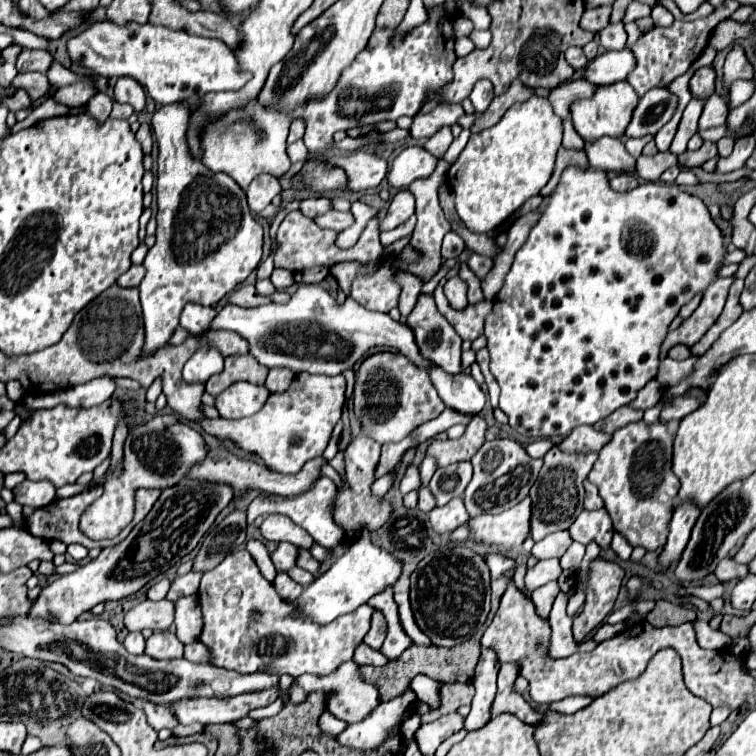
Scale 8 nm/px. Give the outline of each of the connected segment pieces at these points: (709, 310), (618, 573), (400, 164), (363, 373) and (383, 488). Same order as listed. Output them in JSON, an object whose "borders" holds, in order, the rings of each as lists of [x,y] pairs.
{"borders":[[[[734,276],[716,278],[716,282],[712,282],[706,288],[704,298],[702,298],[700,306],[694,310],[694,314],[688,320],[684,320],[678,330],[668,332],[660,348],[660,360],[667,357],[668,351],[674,345],[684,344],[684,346],[692,348],[706,334],[706,330],[718,320],[718,316],[724,308],[732,280],[734,280]]],[[[594,560],[586,580],[586,602],[580,614],[574,616],[572,634],[576,642],[584,642],[612,612],[620,592],[624,570],[616,562]]],[[[412,146],[406,148],[400,156],[394,158],[390,170],[388,170],[388,184],[396,190],[408,188],[418,178],[428,178],[438,164],[438,158],[426,152],[424,148]]],[[[378,352],[360,362],[352,400],[362,432],[380,444],[404,440],[420,424],[434,420],[446,408],[430,380],[430,372],[412,364],[404,354],[392,352]]],[[[387,473],[376,479],[372,484],[372,493],[376,496],[384,496],[393,486],[395,476],[393,473]]]]}

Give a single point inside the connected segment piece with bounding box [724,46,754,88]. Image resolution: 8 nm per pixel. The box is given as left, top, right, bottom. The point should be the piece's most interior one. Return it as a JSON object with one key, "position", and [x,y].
{"position":[736,66]}

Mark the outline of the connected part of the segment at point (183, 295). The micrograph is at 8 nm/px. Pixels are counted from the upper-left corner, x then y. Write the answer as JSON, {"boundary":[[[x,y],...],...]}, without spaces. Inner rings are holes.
{"boundary":[[[180,102],[176,106],[162,106],[160,110],[156,110],[152,126],[159,150],[156,184],[158,212],[156,244],[146,254],[146,276],[138,286],[146,326],[144,352],[154,352],[156,348],[168,344],[168,338],[178,326],[180,312],[188,302],[200,306],[216,306],[228,292],[232,292],[256,270],[262,258],[262,226],[252,218],[246,194],[240,190],[240,186],[236,186],[236,182],[232,182],[232,178],[228,178],[226,174],[210,172],[188,150],[188,102]]]}

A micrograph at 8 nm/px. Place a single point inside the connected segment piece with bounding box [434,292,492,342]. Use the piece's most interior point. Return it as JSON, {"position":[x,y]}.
{"position":[469,323]}

